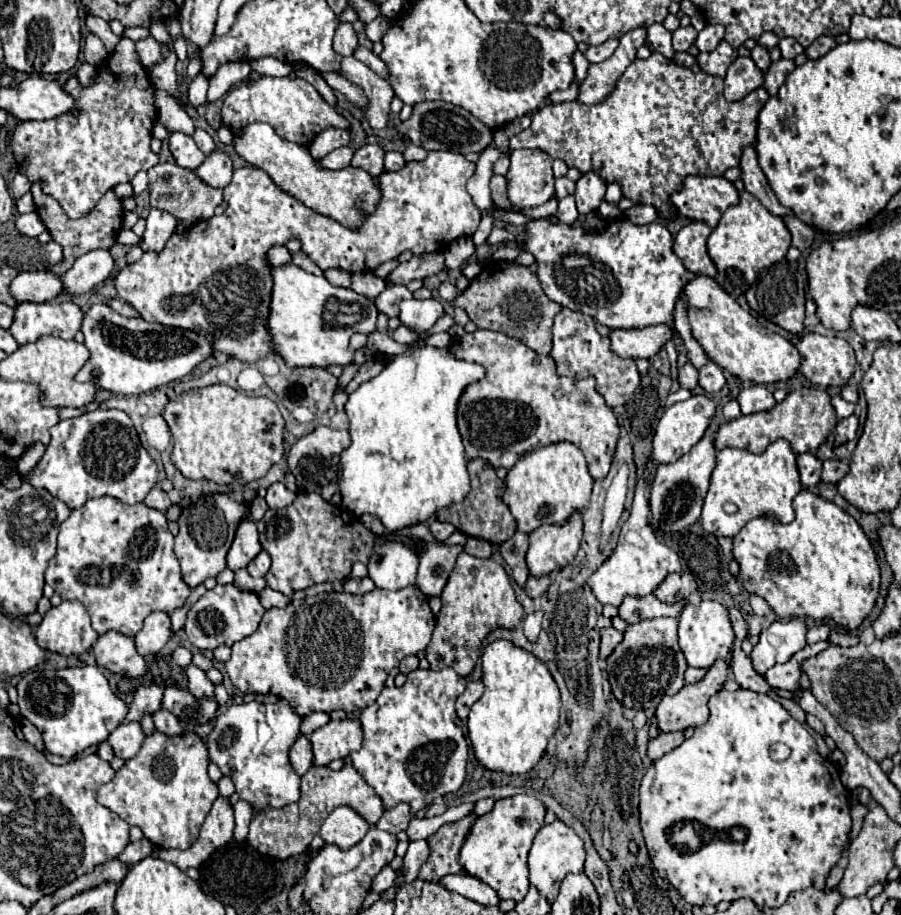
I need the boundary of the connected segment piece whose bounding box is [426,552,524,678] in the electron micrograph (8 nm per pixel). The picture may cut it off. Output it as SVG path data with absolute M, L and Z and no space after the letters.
M462 552L456 566L442 590L442 610L438 614L438 626L432 632L432 640L426 648L430 670L452 668L458 676L466 678L472 674L480 646L490 632L496 628L516 628L522 622L524 610L514 596L514 588L500 564L492 558L474 558Z

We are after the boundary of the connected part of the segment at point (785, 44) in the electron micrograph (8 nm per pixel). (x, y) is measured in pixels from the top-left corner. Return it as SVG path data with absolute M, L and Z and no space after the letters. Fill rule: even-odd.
M782 38L778 48L782 50L782 58L796 58L798 54L804 52L804 48L794 38Z

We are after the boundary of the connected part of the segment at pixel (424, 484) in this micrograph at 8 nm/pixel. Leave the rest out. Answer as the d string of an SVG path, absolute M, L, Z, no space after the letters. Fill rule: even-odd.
M412 348L392 356L384 370L364 382L348 396L346 414L350 420L352 446L342 452L342 506L354 516L376 516L390 532L424 524L432 514L450 504L462 502L470 492L466 458L456 426L458 396L466 384L482 378L482 366L456 360L450 348Z

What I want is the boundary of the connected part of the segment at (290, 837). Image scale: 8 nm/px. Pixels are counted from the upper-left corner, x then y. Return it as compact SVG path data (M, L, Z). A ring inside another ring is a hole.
M346 764L342 770L334 772L330 768L316 768L312 766L304 776L300 784L300 800L294 804L286 804L284 808L266 808L258 812L250 822L248 832L248 844L258 850L264 856L286 860L290 856L302 854L312 838L320 832L320 826L328 818L328 814L338 806L350 806L356 810L368 824L376 824L378 818L384 814L382 800L378 800L376 792L362 780L360 772L356 772L350 764Z

